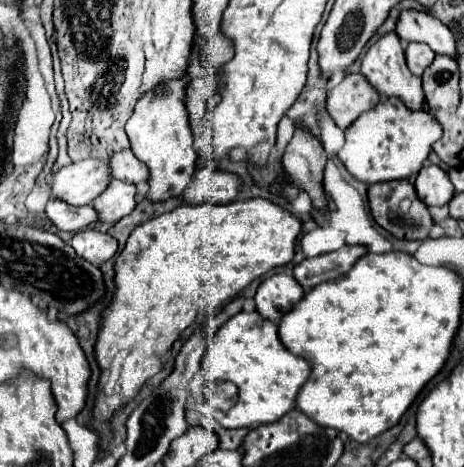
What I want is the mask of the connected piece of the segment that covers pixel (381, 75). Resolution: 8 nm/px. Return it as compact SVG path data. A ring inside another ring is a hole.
M385 33L367 49L365 57L361 59L361 73L377 89L379 95L399 97L405 101L405 105L409 105L409 109L421 109L423 107L425 95L421 89L421 79L415 77L413 73L409 73L409 69L405 65L405 53L403 53L401 39L395 33Z

